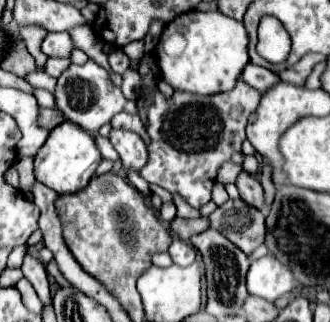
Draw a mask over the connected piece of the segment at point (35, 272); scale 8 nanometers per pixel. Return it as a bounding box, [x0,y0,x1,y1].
[21,254,51,306]

